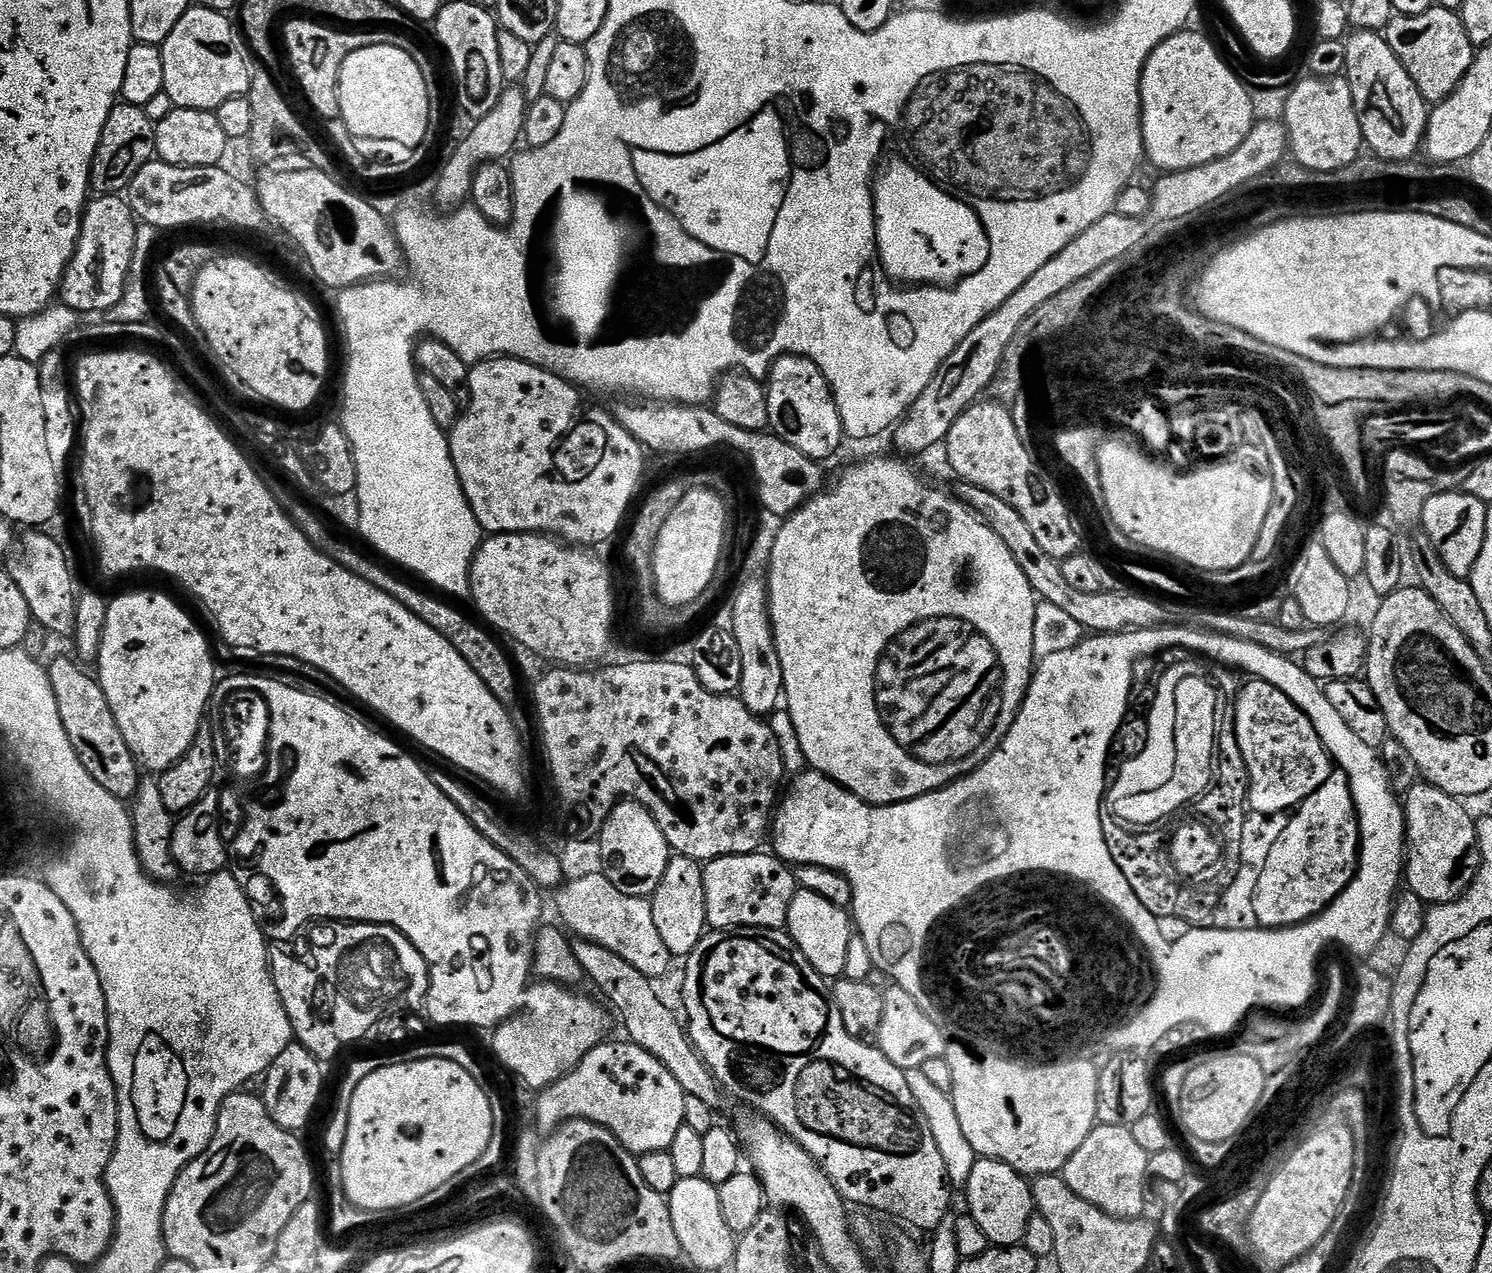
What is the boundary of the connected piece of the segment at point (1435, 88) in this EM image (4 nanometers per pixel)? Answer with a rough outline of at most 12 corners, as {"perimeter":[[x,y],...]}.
{"perimeter":[[1459,11],[1396,14],[1382,34],[1429,105],[1471,69]]}

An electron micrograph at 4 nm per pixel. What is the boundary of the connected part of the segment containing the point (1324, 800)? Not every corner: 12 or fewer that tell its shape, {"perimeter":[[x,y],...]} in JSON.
{"perimeter":[[1344,782],[1308,802],[1308,866],[1268,860],[1266,926],[1311,920],[1356,877]]}

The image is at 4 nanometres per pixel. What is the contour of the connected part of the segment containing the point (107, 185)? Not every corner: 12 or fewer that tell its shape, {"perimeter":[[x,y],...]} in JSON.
{"perimeter":[[118,102],[106,118],[91,187],[127,193],[156,156],[156,125]]}

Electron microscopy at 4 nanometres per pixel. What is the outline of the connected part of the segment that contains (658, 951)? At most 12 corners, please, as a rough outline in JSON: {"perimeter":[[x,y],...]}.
{"perimeter":[[602,874],[564,882],[559,923],[649,978],[674,957],[651,899]]}

